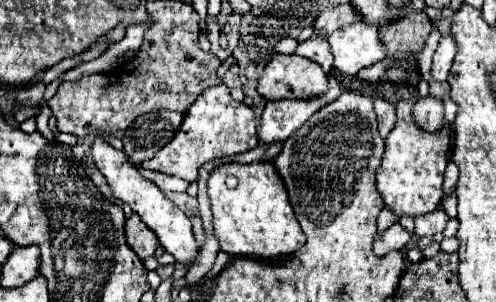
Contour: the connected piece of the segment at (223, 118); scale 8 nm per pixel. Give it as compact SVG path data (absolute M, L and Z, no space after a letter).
M220 84L204 90L204 94L198 96L198 100L184 114L184 122L176 138L168 146L164 146L160 152L156 152L156 156L144 162L142 166L162 174L178 176L188 182L196 182L198 170L202 164L214 158L242 154L246 150L256 148L256 144L258 144L258 136L256 136L254 110L242 102L236 102L230 96L230 90L224 84Z

